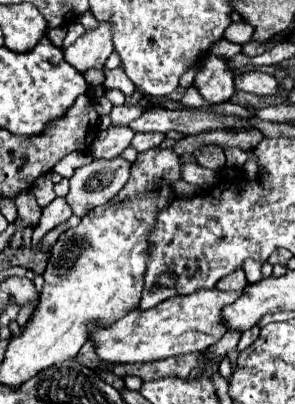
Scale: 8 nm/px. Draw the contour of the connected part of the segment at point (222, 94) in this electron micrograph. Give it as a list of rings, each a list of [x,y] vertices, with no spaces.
[[[208,54],[204,58],[204,66],[198,70],[194,78],[194,84],[198,84],[198,90],[208,104],[226,102],[234,94],[234,68],[230,68],[228,62],[228,58]]]

